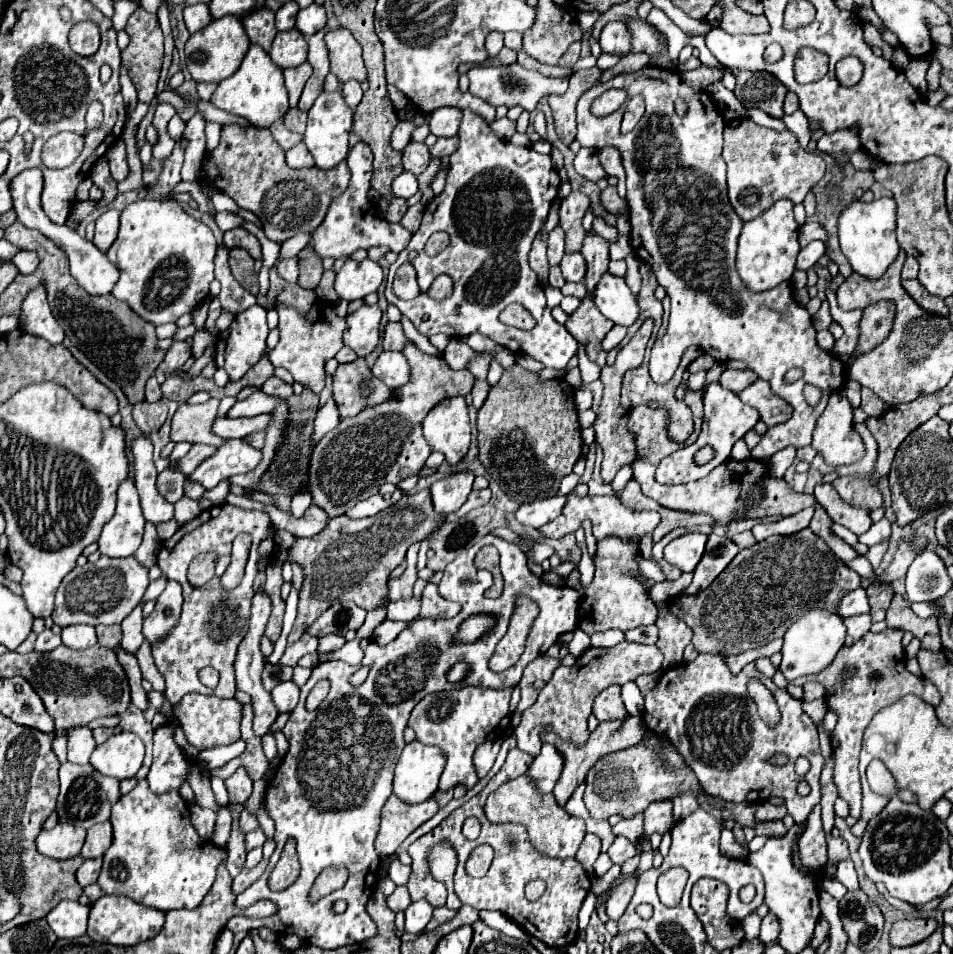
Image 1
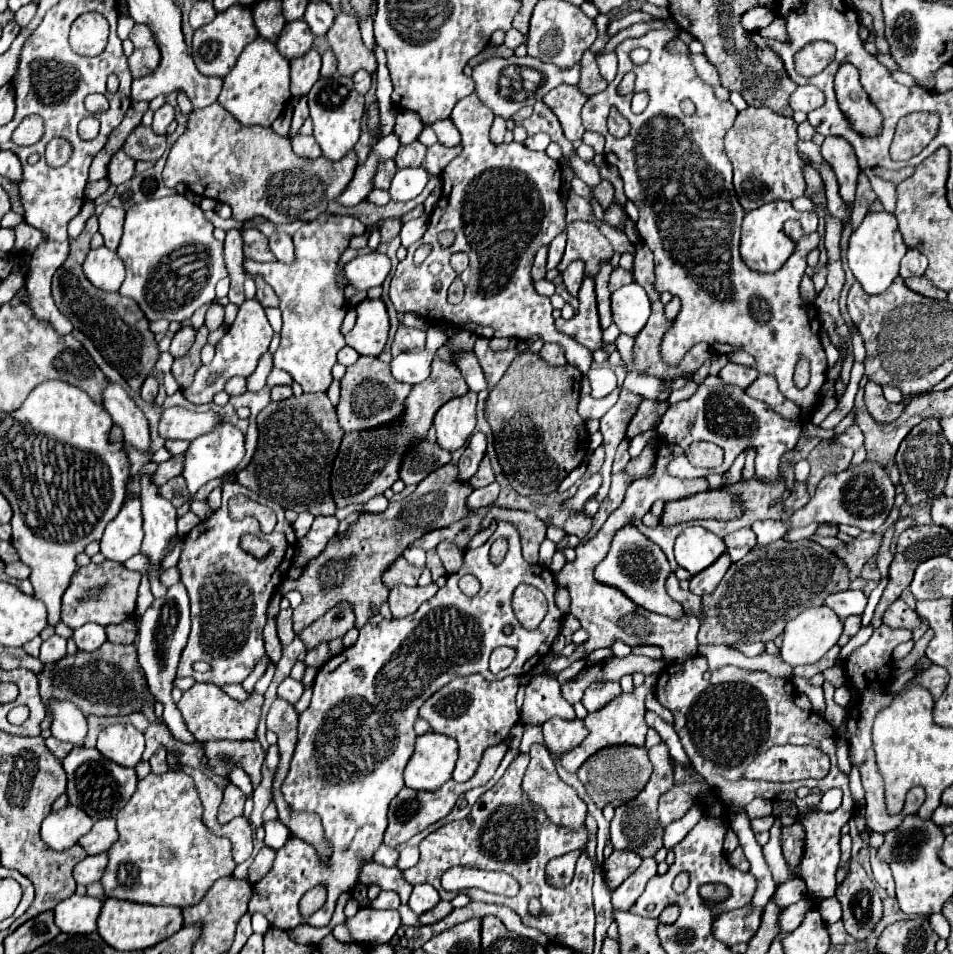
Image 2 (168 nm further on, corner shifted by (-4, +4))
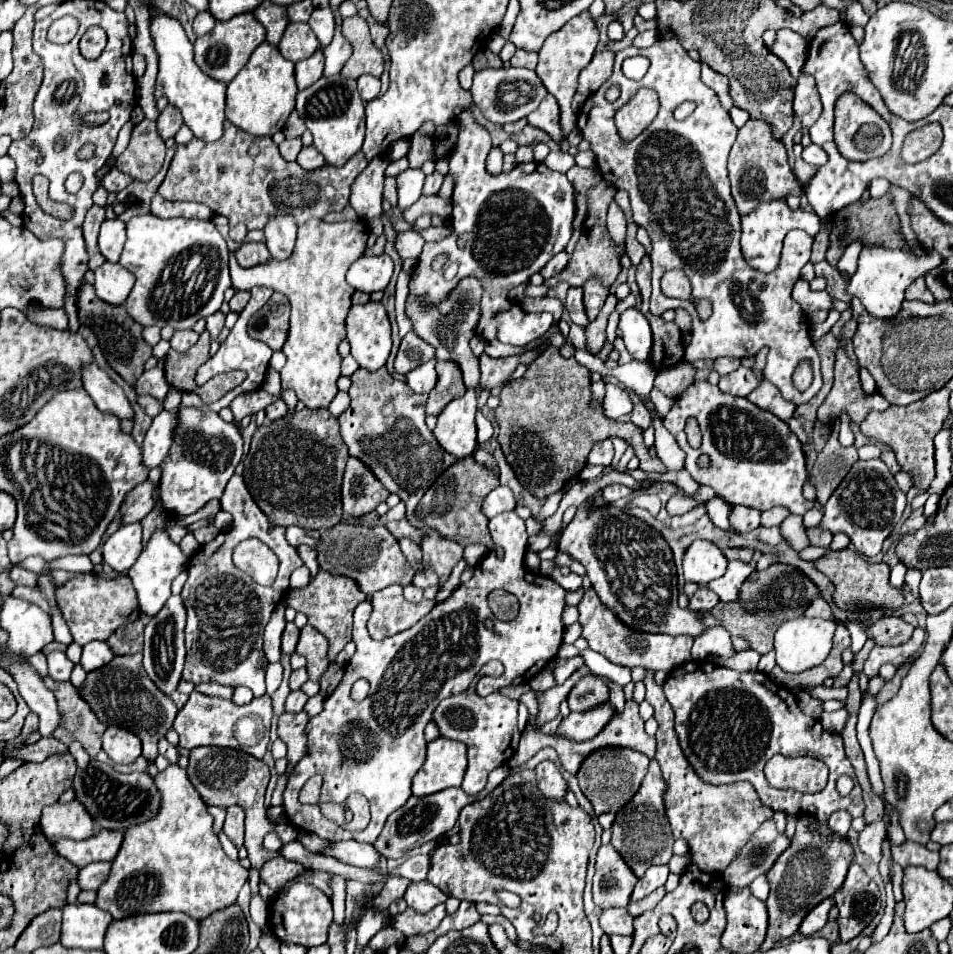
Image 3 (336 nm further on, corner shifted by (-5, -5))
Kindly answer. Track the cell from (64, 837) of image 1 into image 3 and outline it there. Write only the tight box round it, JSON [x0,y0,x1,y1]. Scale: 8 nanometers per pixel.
[41,803,93,839]

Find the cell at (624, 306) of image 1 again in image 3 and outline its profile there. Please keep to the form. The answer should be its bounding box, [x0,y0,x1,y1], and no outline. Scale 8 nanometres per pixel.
[619,307,651,361]

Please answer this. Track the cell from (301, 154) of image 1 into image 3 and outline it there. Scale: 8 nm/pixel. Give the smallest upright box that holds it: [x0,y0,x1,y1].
[297,145,325,169]

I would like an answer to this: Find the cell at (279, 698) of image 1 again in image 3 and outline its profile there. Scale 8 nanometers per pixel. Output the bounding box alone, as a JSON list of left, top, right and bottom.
[285,691,307,713]

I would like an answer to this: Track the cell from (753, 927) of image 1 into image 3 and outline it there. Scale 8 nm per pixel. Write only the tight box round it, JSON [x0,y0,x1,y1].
[749,875,769,901]

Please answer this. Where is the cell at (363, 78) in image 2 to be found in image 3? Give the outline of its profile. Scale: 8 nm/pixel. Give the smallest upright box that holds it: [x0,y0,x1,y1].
[357,75,381,101]

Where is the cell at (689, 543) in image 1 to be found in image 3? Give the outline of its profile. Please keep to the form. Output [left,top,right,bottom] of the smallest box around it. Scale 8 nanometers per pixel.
[683,539,727,585]

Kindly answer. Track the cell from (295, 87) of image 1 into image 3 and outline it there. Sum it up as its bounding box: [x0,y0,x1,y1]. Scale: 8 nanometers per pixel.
[295,49,323,91]

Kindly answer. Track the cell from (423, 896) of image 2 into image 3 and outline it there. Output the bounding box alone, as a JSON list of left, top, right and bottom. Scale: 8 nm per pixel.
[405,881,447,913]

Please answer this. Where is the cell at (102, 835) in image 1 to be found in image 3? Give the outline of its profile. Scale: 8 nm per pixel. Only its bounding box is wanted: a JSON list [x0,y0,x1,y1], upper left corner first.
[55,831,123,867]

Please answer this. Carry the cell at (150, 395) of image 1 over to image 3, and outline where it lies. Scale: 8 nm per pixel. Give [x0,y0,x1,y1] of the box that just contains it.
[137,395,163,417]

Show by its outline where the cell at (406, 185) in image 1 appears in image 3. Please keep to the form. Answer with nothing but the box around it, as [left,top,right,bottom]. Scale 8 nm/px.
[397,169,425,209]

